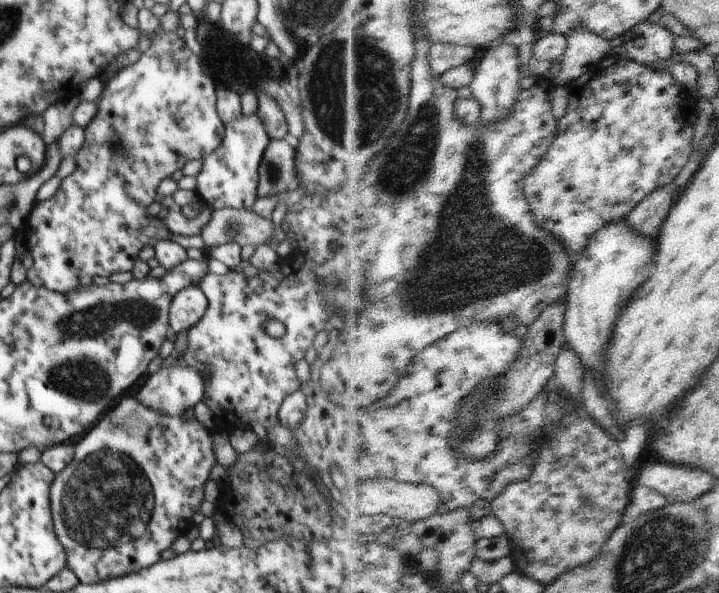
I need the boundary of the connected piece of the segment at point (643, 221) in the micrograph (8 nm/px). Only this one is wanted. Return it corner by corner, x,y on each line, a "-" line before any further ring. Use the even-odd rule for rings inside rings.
676,182
656,190
646,202
642,202
630,215
628,220
630,228
642,232
644,236
654,234
654,238
658,238
664,222
668,220
668,216
681,197
682,191
683,189
678,188

